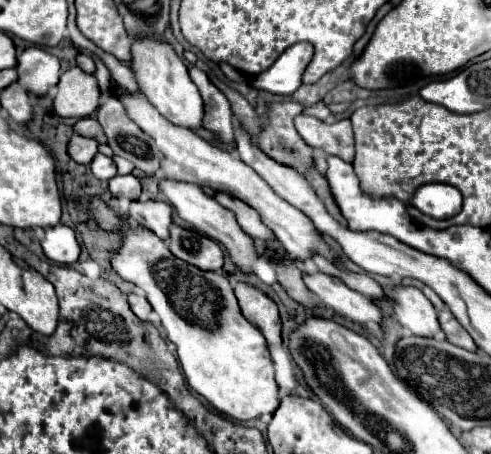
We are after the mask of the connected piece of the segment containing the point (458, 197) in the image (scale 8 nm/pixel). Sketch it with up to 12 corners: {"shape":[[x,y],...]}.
{"shape":[[426,184],[412,206],[444,220],[462,210],[462,194],[450,184]]}

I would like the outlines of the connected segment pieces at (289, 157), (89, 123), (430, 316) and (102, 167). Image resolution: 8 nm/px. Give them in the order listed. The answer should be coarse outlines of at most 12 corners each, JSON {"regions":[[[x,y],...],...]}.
{"regions":[[[298,102],[270,104],[258,146],[296,170],[314,150],[294,128]],[[82,118],[74,124],[78,134],[106,144],[96,118]],[[414,286],[394,288],[394,316],[414,336],[436,336],[438,314]],[[96,154],[90,166],[94,176],[110,180],[116,176],[114,160]]]}

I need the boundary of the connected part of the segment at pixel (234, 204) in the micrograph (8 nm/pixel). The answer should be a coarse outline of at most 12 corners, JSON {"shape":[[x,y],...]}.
{"shape":[[216,192],[218,204],[236,214],[240,228],[248,236],[274,240],[260,215],[238,198]]}

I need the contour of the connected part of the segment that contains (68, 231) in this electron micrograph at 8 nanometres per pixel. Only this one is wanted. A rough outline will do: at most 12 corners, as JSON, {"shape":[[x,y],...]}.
{"shape":[[64,224],[46,228],[42,250],[56,264],[80,256],[74,230]]}

